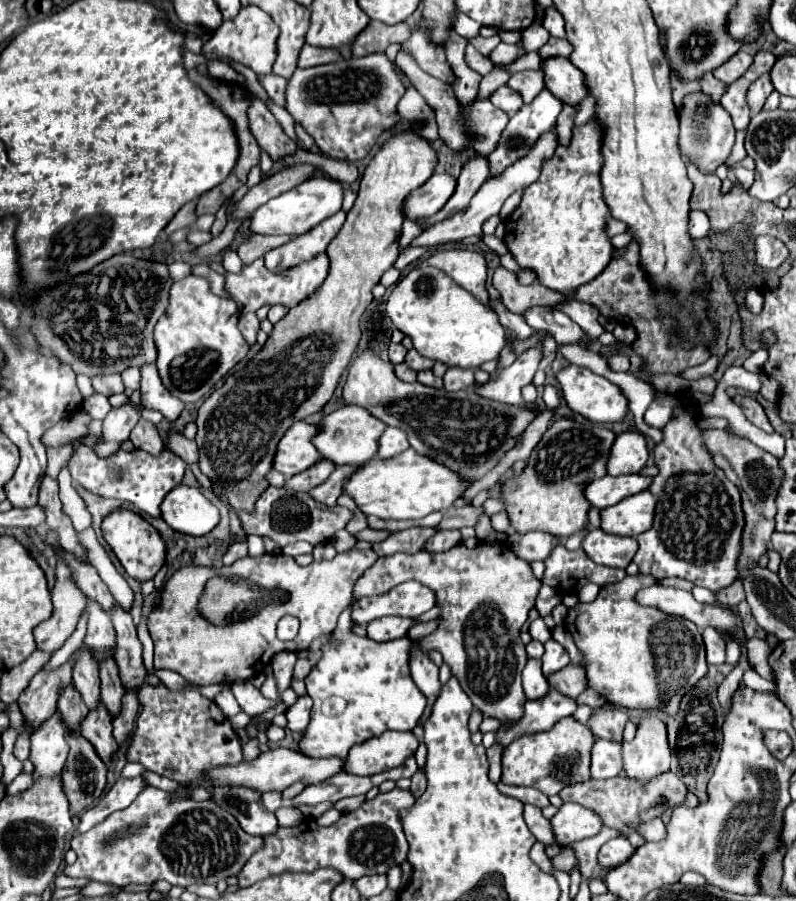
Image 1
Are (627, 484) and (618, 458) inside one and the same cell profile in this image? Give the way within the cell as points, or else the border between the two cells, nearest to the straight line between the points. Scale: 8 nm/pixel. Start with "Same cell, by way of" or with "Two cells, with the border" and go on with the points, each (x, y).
Two cells, with the border (608, 474), (612, 475), (613, 477), (618, 477), (619, 475), (640, 474)

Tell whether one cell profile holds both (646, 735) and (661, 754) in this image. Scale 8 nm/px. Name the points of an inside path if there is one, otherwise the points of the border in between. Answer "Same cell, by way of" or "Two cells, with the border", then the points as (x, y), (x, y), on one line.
Same cell, by way of (653, 744)

